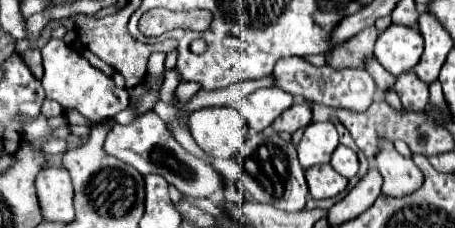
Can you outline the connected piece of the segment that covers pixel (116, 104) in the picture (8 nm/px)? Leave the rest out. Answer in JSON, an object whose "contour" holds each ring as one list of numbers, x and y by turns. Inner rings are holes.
{"contour":[[51,39,41,49,41,55,43,55,43,67,45,67,45,75,41,79,43,89,49,99,59,101,65,109,77,109,87,119,101,123,111,119,113,115,117,115,129,105,127,92,124,92,123,97,123,89,119,89,113,83,113,79,103,75,99,69,95,69,83,55,69,49,61,39]]}

